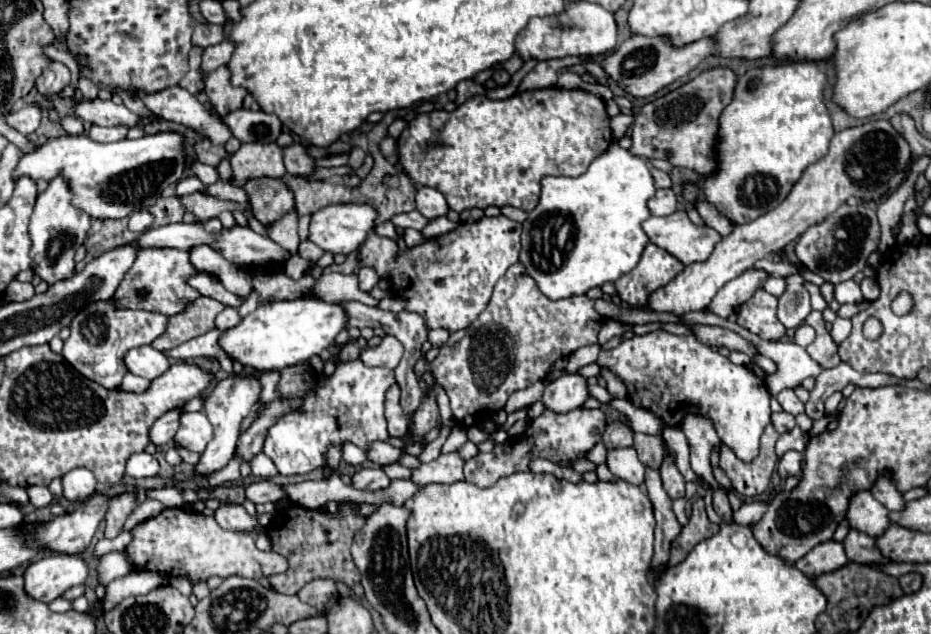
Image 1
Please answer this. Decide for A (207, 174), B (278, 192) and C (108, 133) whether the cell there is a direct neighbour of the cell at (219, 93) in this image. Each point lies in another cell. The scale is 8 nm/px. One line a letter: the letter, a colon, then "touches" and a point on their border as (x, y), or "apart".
A: apart
B: apart
C: apart

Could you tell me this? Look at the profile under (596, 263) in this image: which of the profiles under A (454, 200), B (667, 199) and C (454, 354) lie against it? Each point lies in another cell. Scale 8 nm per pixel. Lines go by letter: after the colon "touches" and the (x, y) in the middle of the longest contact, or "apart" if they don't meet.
A: touches (566, 175)
B: touches (648, 202)
C: touches (541, 290)

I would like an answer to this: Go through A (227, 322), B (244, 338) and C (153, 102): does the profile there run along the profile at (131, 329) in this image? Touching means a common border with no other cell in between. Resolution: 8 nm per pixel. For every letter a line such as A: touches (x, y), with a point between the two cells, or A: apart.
A: apart
B: apart
C: apart

